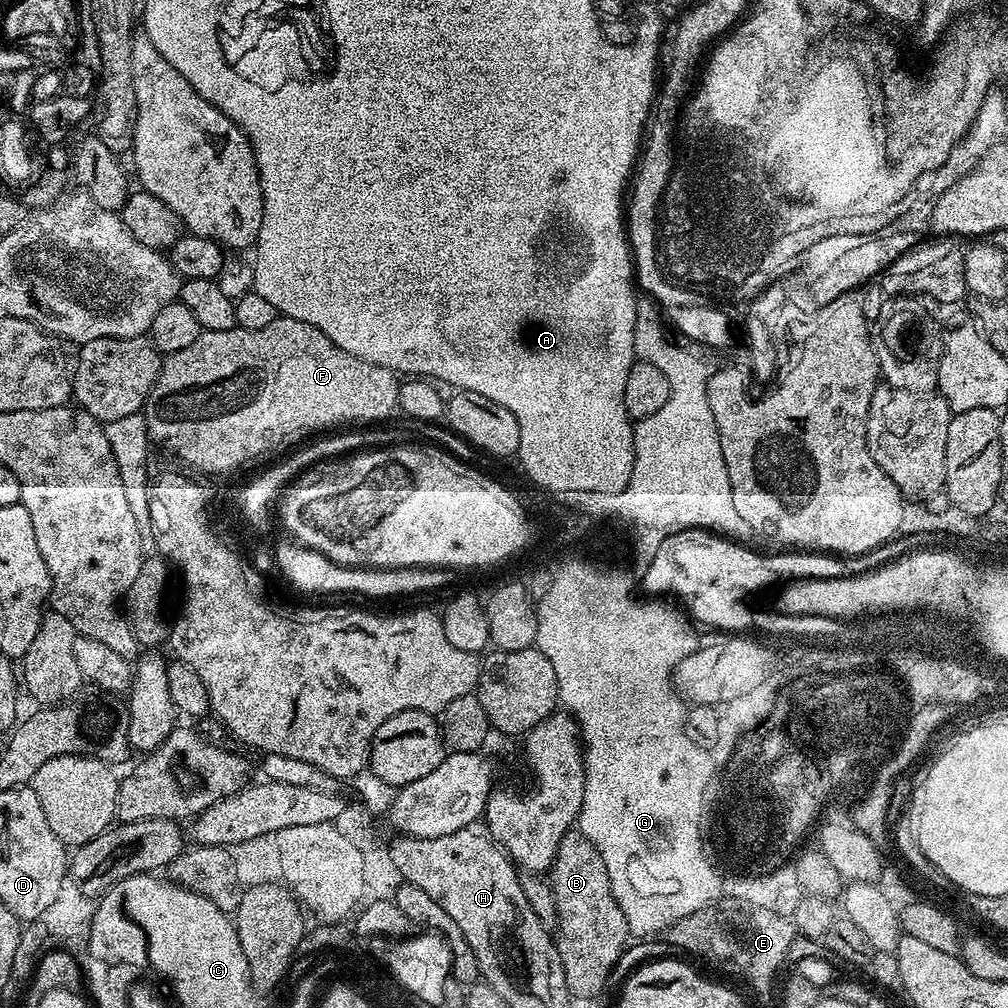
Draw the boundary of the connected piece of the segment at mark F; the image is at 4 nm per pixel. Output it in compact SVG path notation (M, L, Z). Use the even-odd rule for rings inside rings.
M277 315L276 320L270 322L270 326L262 326L262 330L246 330L235 327L217 332L201 331L199 338L192 345L186 346L186 350L171 353L161 363L160 377L157 378L150 390L148 401L142 409L142 415L148 427L149 441L153 445L161 444L166 451L173 452L180 460L185 460L189 464L189 466L187 465L189 469L197 468L197 470L192 469L197 473L232 472L235 468L240 468L243 464L248 464L251 460L266 455L267 452L276 452L279 448L288 450L299 445L304 440L303 436L308 436L311 432L320 434L325 430L339 429L341 426L367 426L387 421L391 417L388 415L392 411L395 413L400 403L400 386L401 381L398 379L397 373L382 366L374 366L362 358L354 358L354 354L346 354L346 350L334 346L334 342L330 342L330 338L326 338L326 334L322 334L322 330L318 330L306 322L298 322L289 316Z

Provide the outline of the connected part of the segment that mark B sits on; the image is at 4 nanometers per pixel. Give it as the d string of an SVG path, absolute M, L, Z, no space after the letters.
M573 830L564 835L558 846L558 854L550 869L551 876L552 900L556 903L557 916L554 932L561 940L566 986L571 992L583 993L584 997L601 995L624 947L630 944L626 918L610 890L606 862L602 862L602 854L594 850L590 838Z

